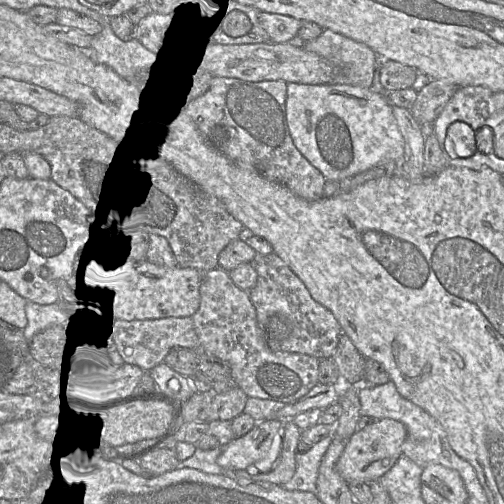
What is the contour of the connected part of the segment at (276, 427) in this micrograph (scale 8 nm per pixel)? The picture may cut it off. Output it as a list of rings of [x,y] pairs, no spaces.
[[[278,419],[258,422],[247,434],[221,447],[216,463],[226,470],[269,472],[282,451],[284,422]]]

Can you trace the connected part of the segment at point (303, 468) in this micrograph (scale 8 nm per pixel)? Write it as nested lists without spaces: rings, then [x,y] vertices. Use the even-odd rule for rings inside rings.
[[[328,435],[308,451],[296,454],[296,471],[292,479],[280,486],[286,490],[307,491],[312,492],[318,497],[317,480],[319,467],[329,445],[331,444],[333,435]]]

